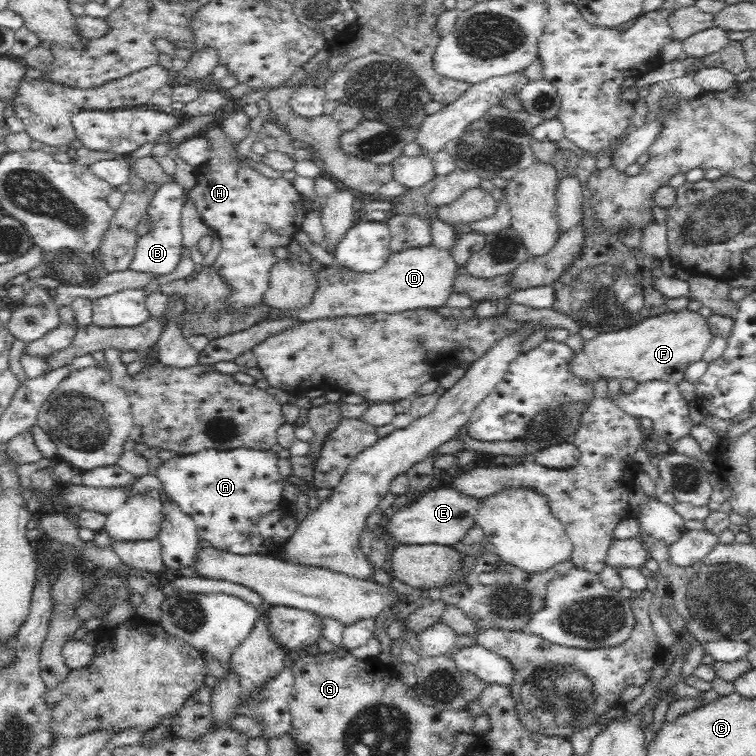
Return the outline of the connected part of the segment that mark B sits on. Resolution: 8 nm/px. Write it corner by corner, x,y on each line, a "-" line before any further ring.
177,183
166,184
158,187
146,210
155,221
155,229
145,235
139,236
135,242
135,251
128,269
142,274
164,276
170,274
177,266
182,250
182,241
179,227
180,210
186,203
183,188

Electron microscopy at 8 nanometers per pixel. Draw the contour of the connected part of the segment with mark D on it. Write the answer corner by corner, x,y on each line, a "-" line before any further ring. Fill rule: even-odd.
433,246
410,248
392,253
384,266
371,273
353,271
340,264
322,265
317,272
318,290
312,298
312,304
294,312
270,310
266,319
275,319
282,315
298,318
304,322
344,318
348,316
368,316
368,314
398,314
408,310
422,308
434,309
442,306
451,294
452,281
458,265
450,253

